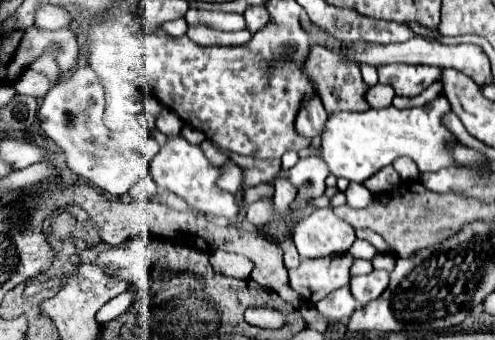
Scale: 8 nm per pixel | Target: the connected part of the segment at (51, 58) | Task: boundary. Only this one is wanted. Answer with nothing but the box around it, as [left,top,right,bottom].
[29,52,61,83]

